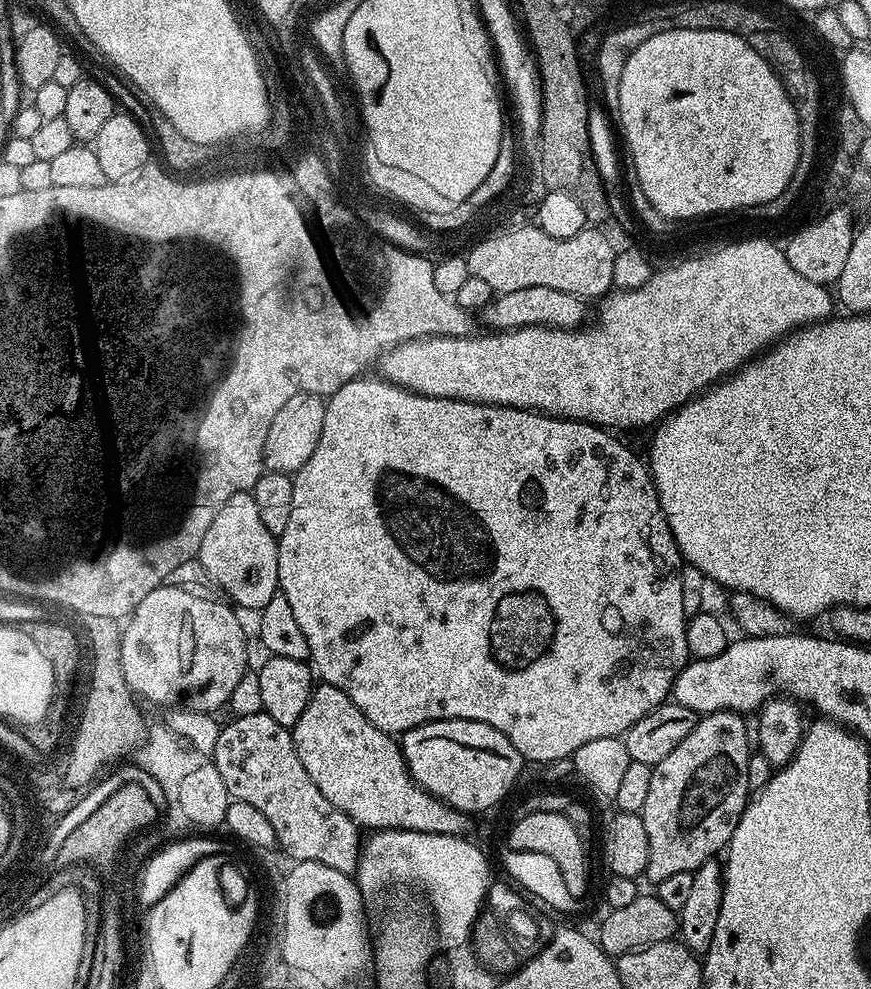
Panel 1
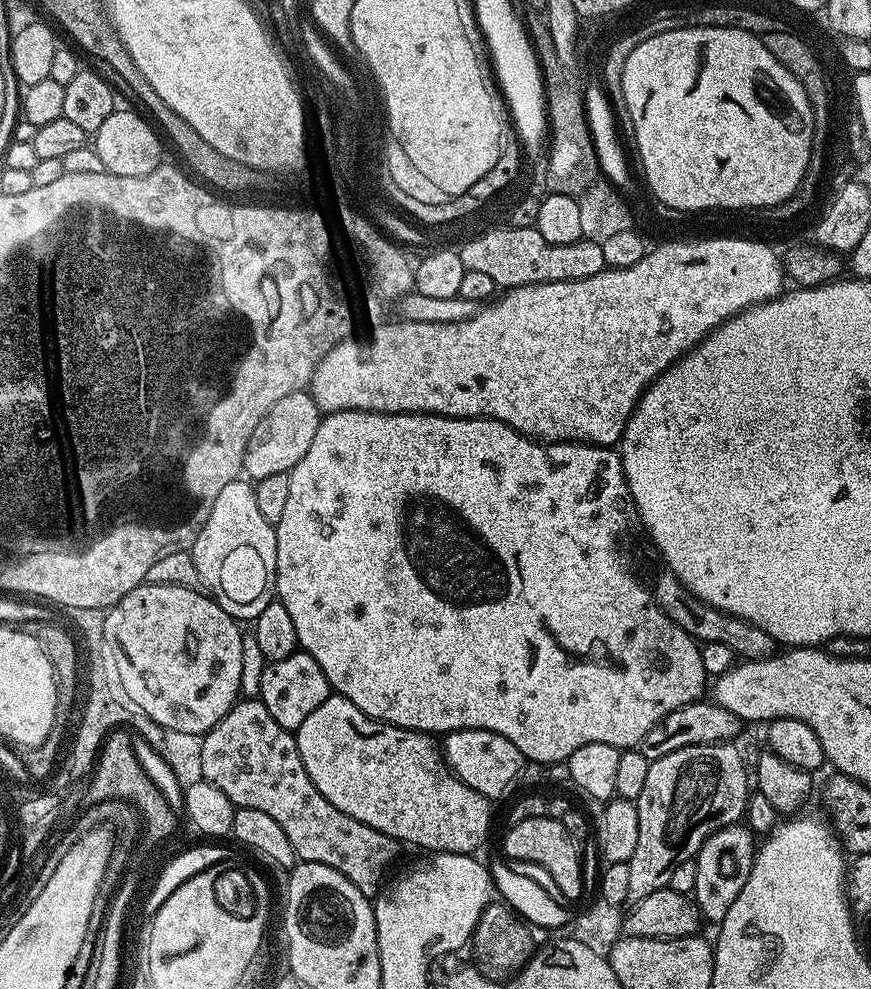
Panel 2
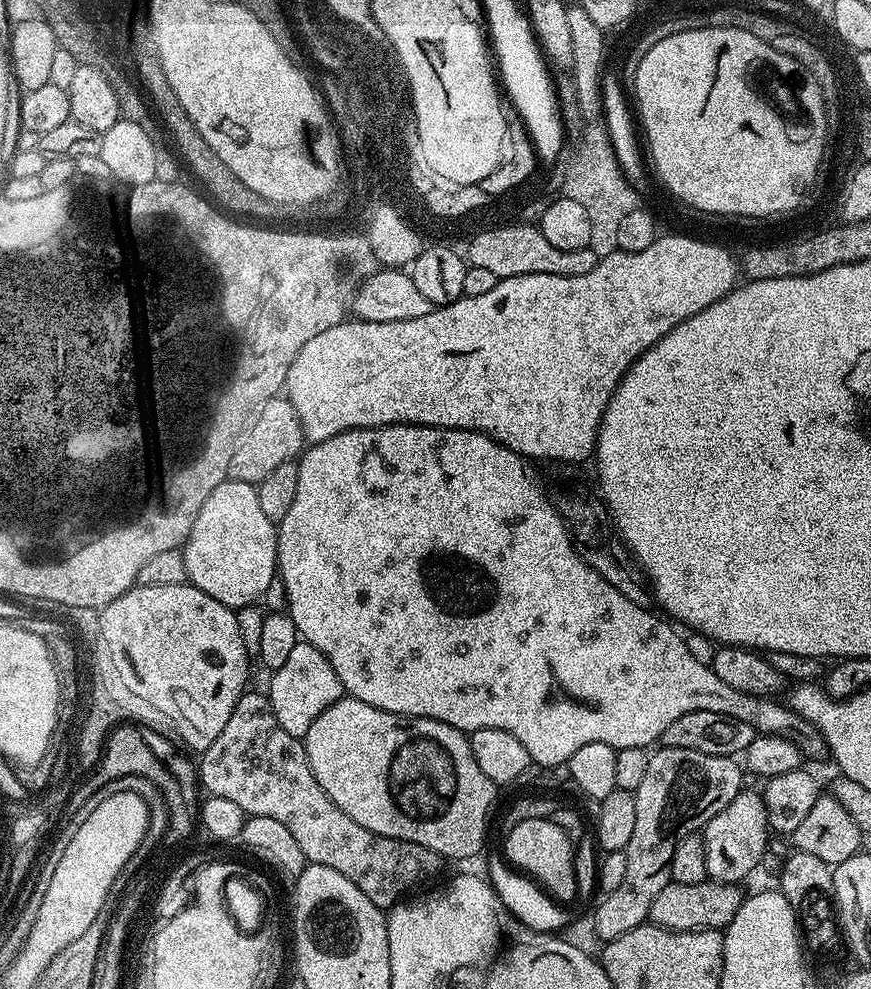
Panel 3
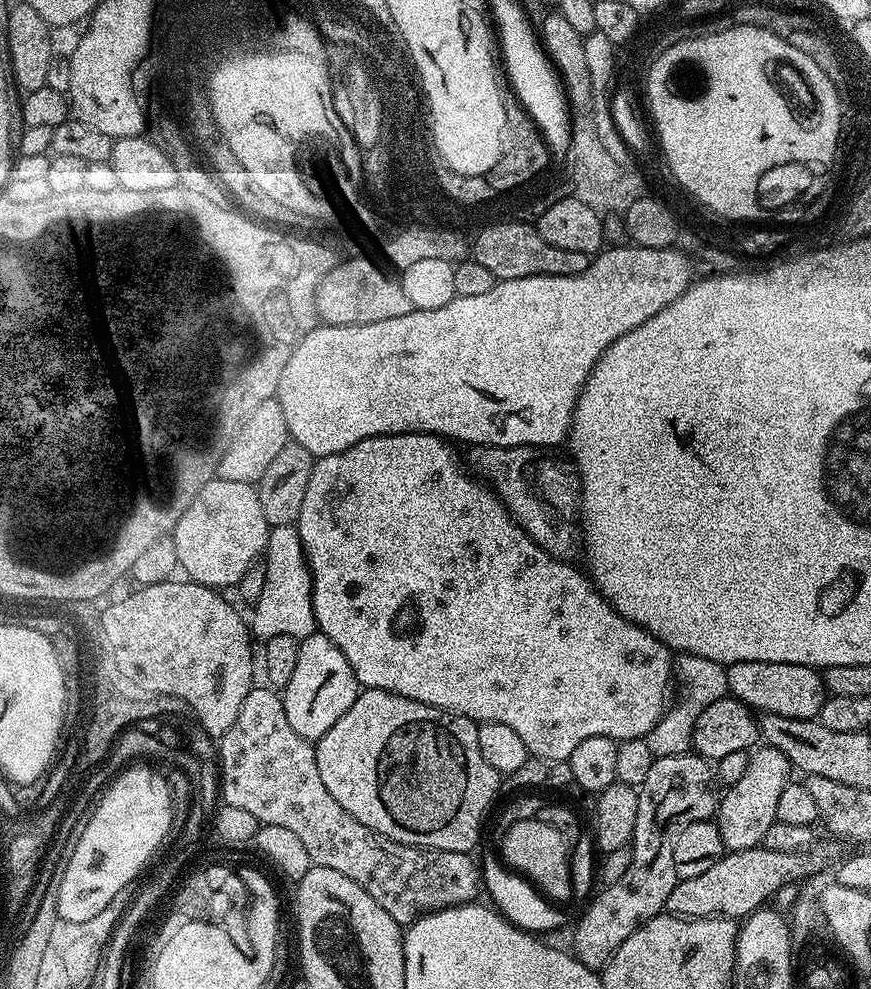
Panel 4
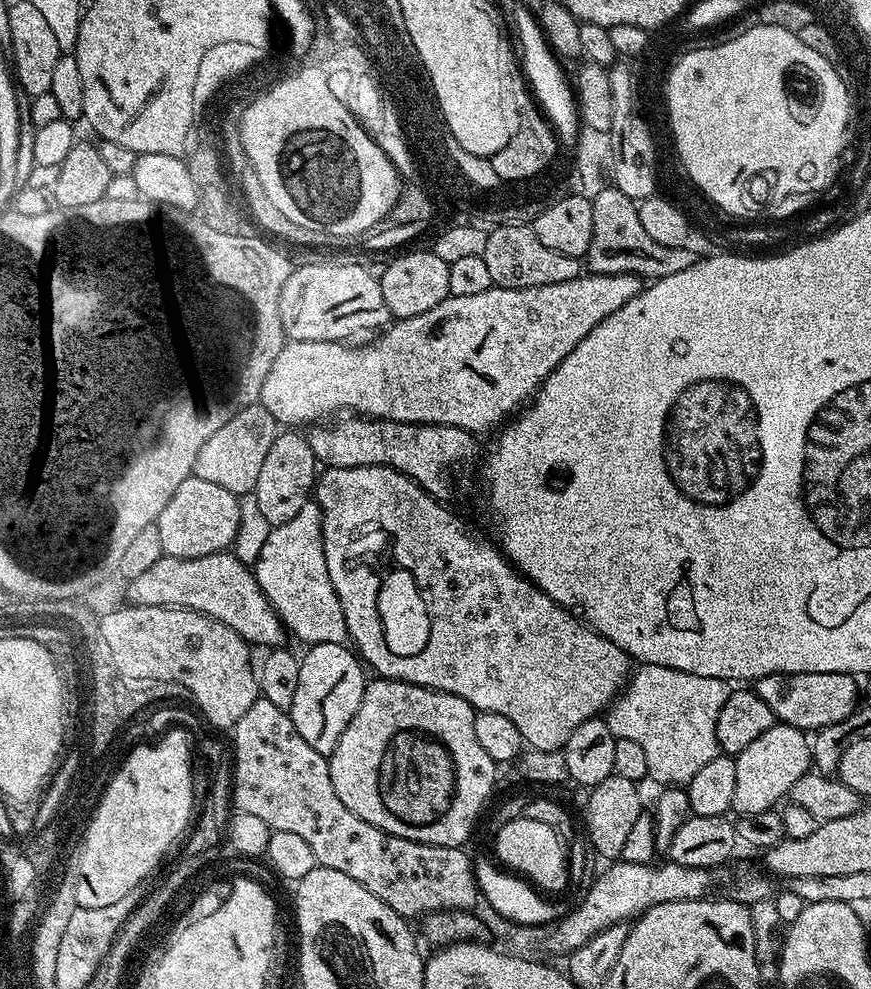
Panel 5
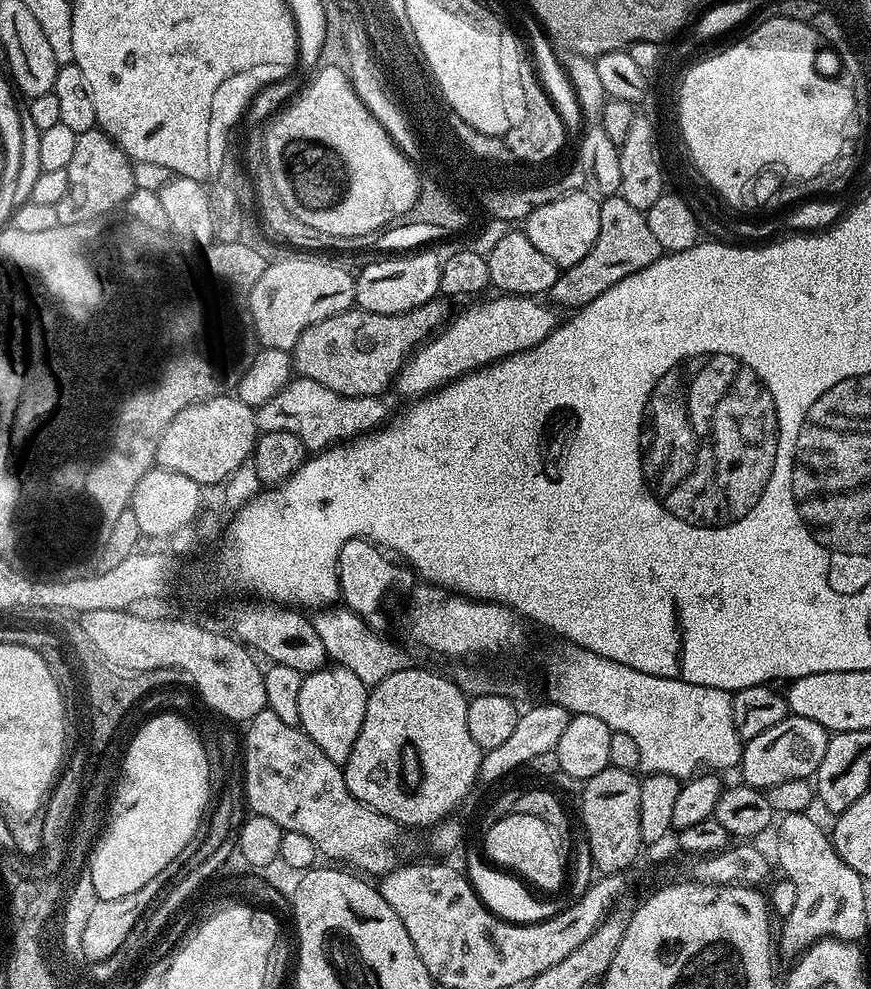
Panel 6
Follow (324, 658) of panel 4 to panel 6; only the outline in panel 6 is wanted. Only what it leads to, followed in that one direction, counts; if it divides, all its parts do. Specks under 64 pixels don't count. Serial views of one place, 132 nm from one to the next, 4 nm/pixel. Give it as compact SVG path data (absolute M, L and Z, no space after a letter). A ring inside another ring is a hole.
M325 666L305 675L302 691L298 693L299 727L330 762L342 766L350 758L358 730L362 730L362 718L366 718L369 691L369 685L364 684L362 678L339 666Z

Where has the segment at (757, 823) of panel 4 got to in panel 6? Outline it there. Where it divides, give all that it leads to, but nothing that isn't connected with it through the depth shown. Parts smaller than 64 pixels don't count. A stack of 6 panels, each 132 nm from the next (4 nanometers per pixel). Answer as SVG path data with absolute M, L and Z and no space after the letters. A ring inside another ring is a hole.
M789 715L782 718L775 726L770 726L758 738L747 741L743 745L744 753L739 753L738 768L743 783L749 784L752 788L767 790L778 786L778 782L790 782L791 780L808 780L815 777L818 766L826 754L828 745L828 729L818 726L810 718Z

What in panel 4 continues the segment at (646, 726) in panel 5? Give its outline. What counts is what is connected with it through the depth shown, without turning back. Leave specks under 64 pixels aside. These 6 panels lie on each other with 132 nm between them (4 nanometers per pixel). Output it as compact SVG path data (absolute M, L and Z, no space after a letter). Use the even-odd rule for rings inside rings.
M689 652L679 653L674 660L674 672L679 683L680 680L684 683L684 689L680 692L680 701L665 711L664 716L654 726L654 730L646 737L653 757L677 756L688 752L692 748L694 722L698 722L698 714L702 714L702 710L706 710L710 702L718 702L723 696L729 695L725 665L710 662L710 658L702 658Z

